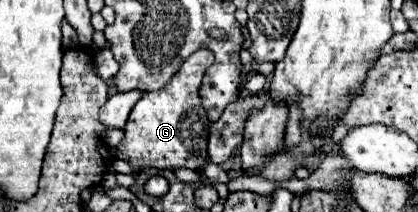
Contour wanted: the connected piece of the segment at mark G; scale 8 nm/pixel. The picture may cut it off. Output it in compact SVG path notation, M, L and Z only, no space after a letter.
M209 49L195 51L177 71L173 81L159 91L143 93L141 101L133 107L127 125L125 137L117 145L117 159L127 161L135 171L149 167L155 169L201 169L207 161L207 137L209 125L207 113L199 99L199 85L213 61Z

